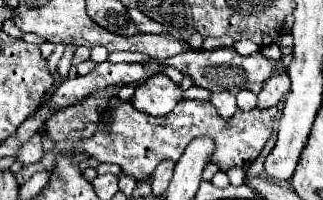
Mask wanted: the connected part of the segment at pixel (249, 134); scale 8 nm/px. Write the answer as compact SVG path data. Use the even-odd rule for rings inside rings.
M112 98L110 106L114 110L108 122L108 128L104 128L104 120L106 120L106 112L104 112L96 134L88 140L82 140L84 150L100 162L118 164L126 174L134 176L136 180L148 178L162 160L178 162L186 144L194 140L194 136L204 136L204 134L214 138L216 152L212 162L216 162L222 170L230 170L234 166L248 168L248 164L258 158L264 144L268 142L274 128L274 118L278 114L278 108L268 108L268 110L254 108L250 112L238 110L230 120L224 120L218 116L212 102L202 102L202 100L178 102L174 112L160 118L142 114L134 110L130 102L120 102L118 98Z

